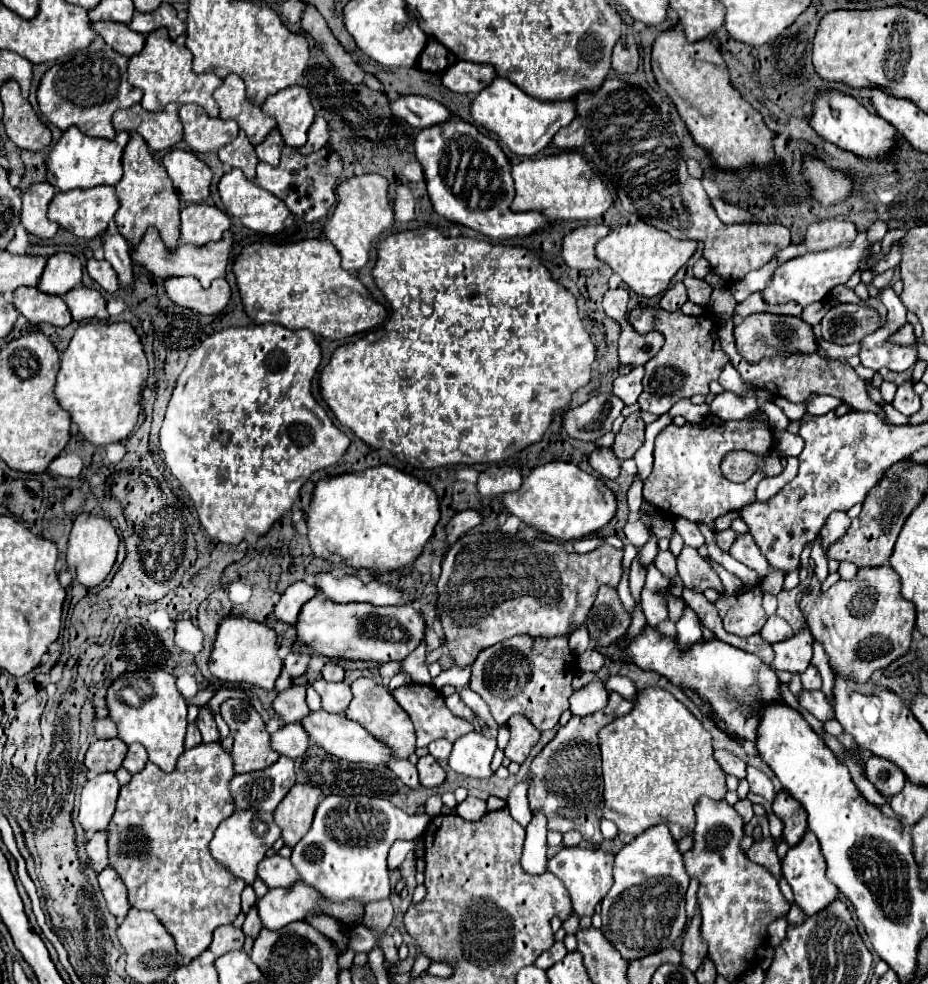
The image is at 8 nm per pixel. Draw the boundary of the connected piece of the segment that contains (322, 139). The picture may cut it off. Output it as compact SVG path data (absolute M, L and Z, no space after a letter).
M317 116L315 122L309 128L309 140L307 140L307 144L311 146L311 150L319 150L319 148L327 146L327 142L329 142L327 120L323 116Z

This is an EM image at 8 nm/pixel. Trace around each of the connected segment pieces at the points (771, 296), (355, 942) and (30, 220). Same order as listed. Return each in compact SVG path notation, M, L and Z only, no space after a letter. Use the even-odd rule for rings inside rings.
M867 240L861 244L849 244L849 246L837 246L823 252L807 252L803 256L797 256L793 260L783 262L777 272L773 274L773 282L769 288L763 290L763 298L769 304L783 304L783 302L797 302L803 308L811 302L821 302L829 294L829 290L837 284L847 284L847 280L853 276L853 272L859 268L863 260L871 256L871 248L867 246Z
M359 924L359 926L355 926L351 930L349 944L347 944L351 950L355 950L355 952L371 952L373 944L377 944L377 936L371 930L367 930L363 924Z
M49 182L33 184L21 198L21 224L29 234L35 234L39 238L53 238L57 234L55 222L47 218L47 206L55 196L55 188Z

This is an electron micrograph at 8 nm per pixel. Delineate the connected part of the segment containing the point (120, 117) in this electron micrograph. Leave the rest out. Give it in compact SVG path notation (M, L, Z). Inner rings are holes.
M139 104L127 110L117 110L113 114L113 126L117 132L141 134L153 150L169 150L183 138L177 104L169 104L161 112L147 112Z

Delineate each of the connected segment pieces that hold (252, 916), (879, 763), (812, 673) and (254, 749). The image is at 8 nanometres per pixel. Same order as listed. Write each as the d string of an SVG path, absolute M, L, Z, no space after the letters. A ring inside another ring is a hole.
M251 908L251 910L247 912L245 924L243 924L243 932L245 932L245 936L249 936L249 938L255 940L261 928L263 928L263 924L261 924L261 920L259 920L259 916L257 916L257 910Z
M871 756L865 762L865 774L883 798L893 798L893 794L899 794L905 786L905 774L893 766L893 762L879 756Z
M809 666L803 674L801 674L801 682L805 690L819 690L821 688L821 676L819 670L815 666Z
M225 700L221 704L221 716L227 722L231 734L233 734L233 748L231 748L231 756L233 756L233 770L237 774L241 772L255 772L255 770L263 770L271 764L277 762L279 754L269 746L269 734L265 730L265 724L261 720L261 716L257 714L257 710L243 700Z

